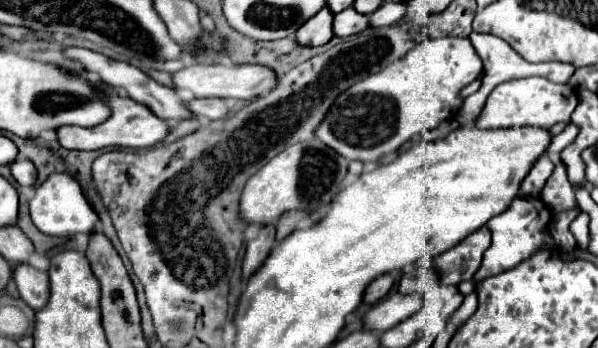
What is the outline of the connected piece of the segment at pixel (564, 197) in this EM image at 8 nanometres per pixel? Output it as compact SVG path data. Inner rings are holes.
M555 161L555 173L547 179L547 185L543 187L541 199L551 209L551 217L563 213L565 209L577 209L577 199L571 195L573 185L567 181L567 169L563 169L563 163Z

